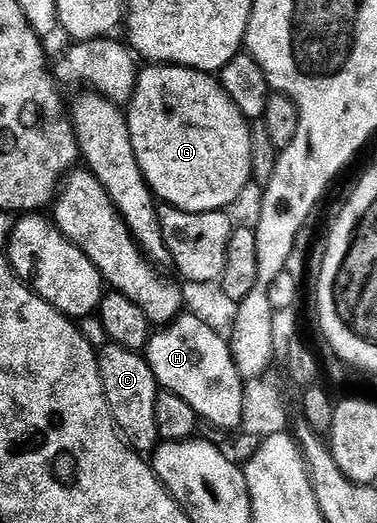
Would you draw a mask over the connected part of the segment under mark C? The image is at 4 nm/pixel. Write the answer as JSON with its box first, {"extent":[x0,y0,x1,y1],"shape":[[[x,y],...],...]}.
{"extent":[97,344,161,456],"shape":[[[108,344],[103,349],[100,349],[97,357],[99,360],[99,371],[101,372],[101,384],[105,392],[105,400],[109,404],[111,415],[116,426],[119,428],[120,434],[123,435],[123,441],[137,453],[144,456],[150,455],[161,441],[156,413],[157,400],[161,387],[158,380],[154,378],[150,364],[147,363],[147,359],[145,359],[140,351],[130,350],[124,346],[114,344]]]}

